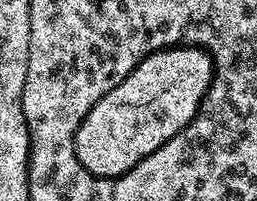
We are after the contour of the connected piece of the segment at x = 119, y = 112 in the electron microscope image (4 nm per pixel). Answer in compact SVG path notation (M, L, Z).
M179 45L152 53L116 85L84 117L74 138L80 165L100 179L116 179L133 169L172 137L176 137L198 114L198 106L214 80L214 62L201 47Z

